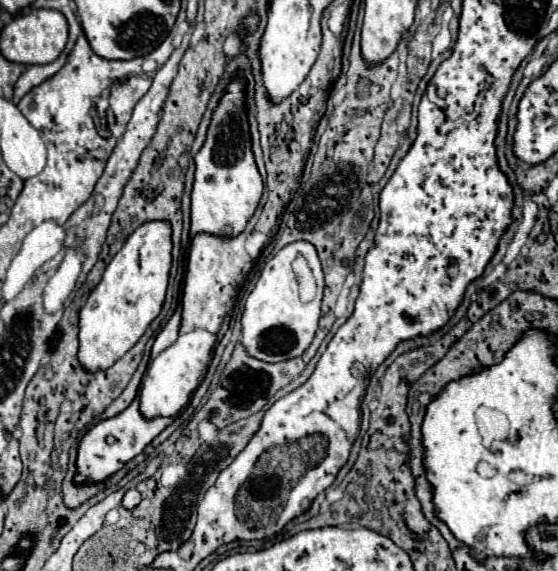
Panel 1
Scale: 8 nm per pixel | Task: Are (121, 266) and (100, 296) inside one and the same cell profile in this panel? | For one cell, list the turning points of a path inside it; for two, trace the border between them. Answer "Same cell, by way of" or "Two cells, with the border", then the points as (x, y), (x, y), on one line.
Same cell, by way of (111, 288), (102, 296)

